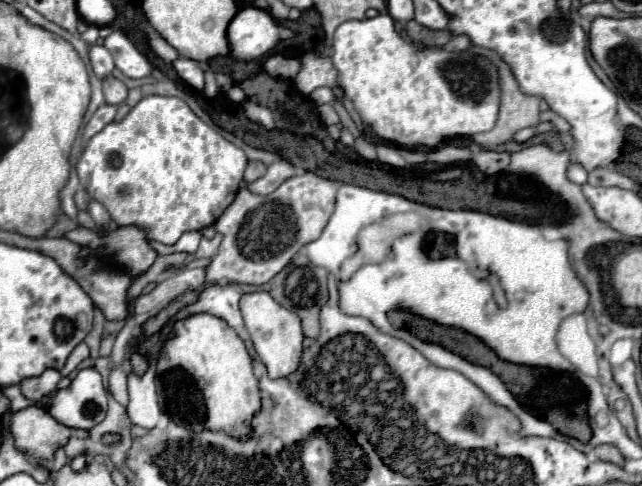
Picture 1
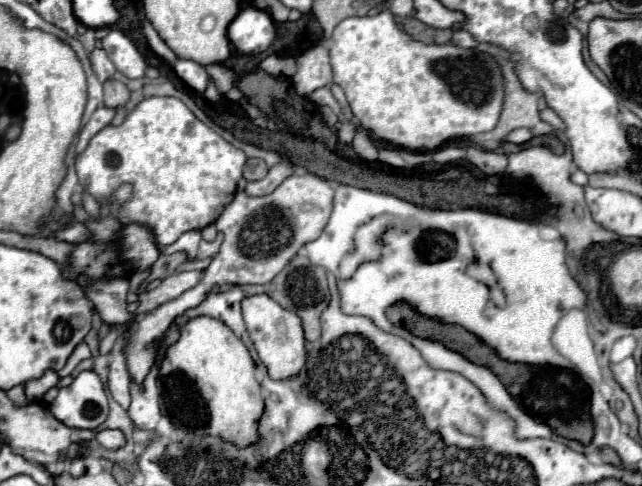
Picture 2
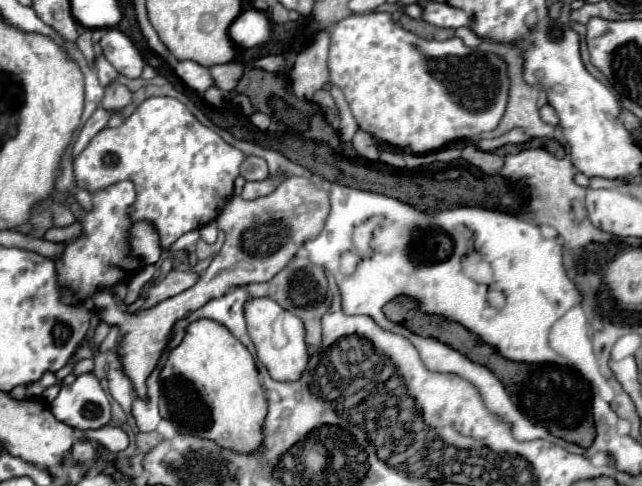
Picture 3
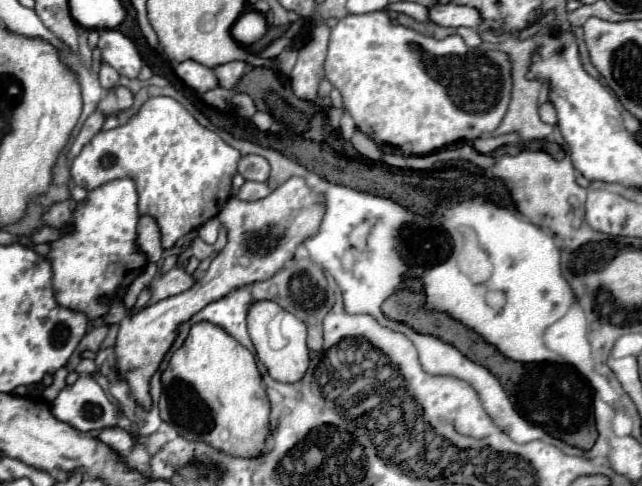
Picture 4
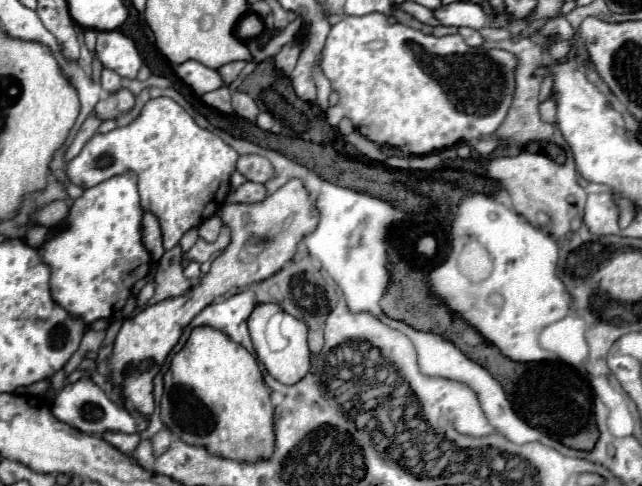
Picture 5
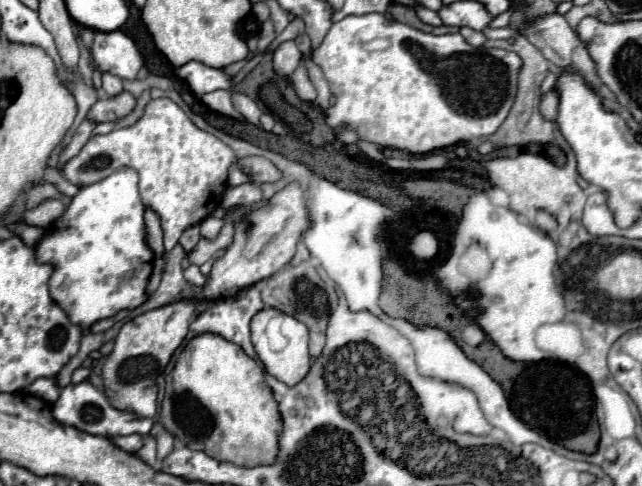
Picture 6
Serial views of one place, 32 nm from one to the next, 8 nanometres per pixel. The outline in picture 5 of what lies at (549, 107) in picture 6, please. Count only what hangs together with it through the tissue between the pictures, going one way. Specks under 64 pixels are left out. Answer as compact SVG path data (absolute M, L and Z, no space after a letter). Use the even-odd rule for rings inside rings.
M548 96L542 104L540 104L540 116L544 122L556 122L556 102L552 96Z

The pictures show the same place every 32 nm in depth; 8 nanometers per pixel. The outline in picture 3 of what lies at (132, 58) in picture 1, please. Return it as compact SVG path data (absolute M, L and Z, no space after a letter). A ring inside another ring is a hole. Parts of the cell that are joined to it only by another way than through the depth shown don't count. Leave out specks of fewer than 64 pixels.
M110 28L106 30L106 34L100 40L102 46L102 54L104 58L124 76L128 78L138 78L142 68L144 68L144 60L140 56L140 52L136 50L136 46L132 44L132 40L128 36L124 36L120 30Z

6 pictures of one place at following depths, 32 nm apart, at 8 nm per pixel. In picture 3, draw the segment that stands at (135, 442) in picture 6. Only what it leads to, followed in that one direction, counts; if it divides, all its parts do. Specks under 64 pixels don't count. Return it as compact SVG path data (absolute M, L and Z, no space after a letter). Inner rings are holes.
M104 426L104 428L98 428L98 430L88 430L88 432L78 432L78 434L84 434L88 436L90 440L96 440L100 442L102 446L106 446L110 452L122 452L130 446L130 438L128 434L118 428L118 426Z

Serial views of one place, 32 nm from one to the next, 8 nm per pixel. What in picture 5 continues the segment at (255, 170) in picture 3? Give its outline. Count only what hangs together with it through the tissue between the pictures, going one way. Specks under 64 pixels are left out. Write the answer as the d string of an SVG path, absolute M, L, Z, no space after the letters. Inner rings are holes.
M240 156L236 166L252 182L268 182L276 176L272 164L264 156Z

